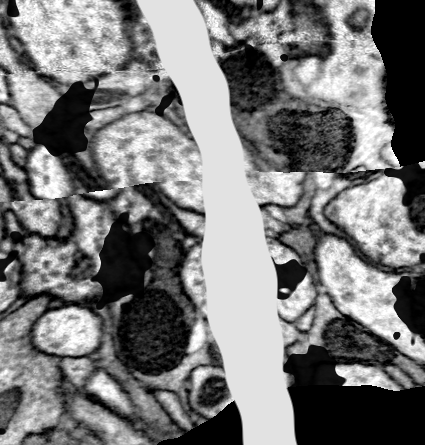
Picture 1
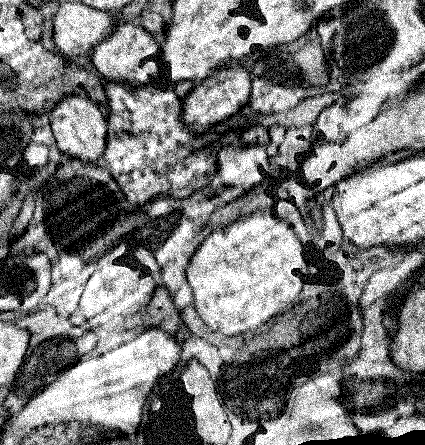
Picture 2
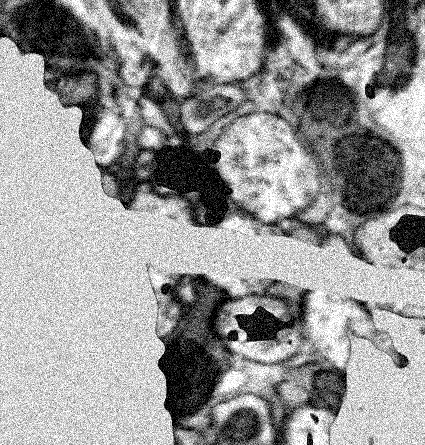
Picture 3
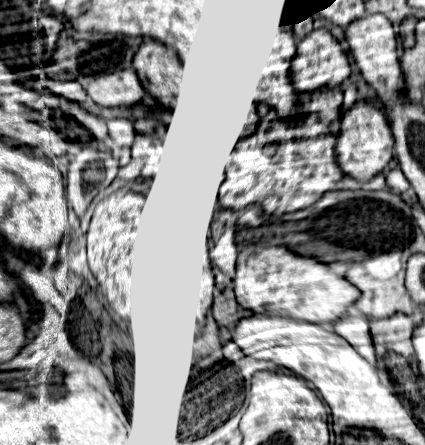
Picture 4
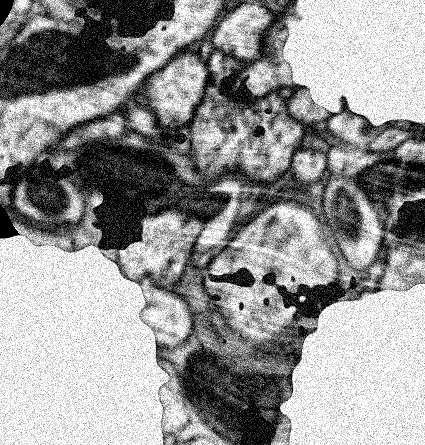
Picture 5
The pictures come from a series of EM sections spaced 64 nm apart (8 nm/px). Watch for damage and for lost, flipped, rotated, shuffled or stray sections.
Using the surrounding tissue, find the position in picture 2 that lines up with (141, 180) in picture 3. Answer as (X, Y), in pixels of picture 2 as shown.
(233, 135)

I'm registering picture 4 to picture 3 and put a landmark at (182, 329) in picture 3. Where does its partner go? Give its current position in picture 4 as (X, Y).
(288, 220)

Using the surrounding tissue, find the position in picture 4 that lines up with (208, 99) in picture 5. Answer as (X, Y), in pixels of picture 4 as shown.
(334, 140)

